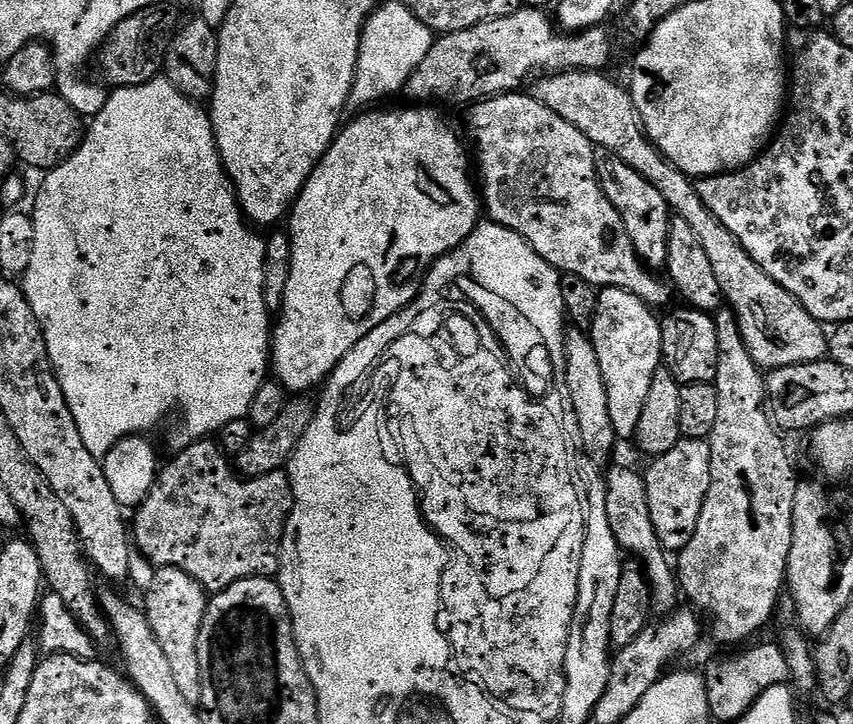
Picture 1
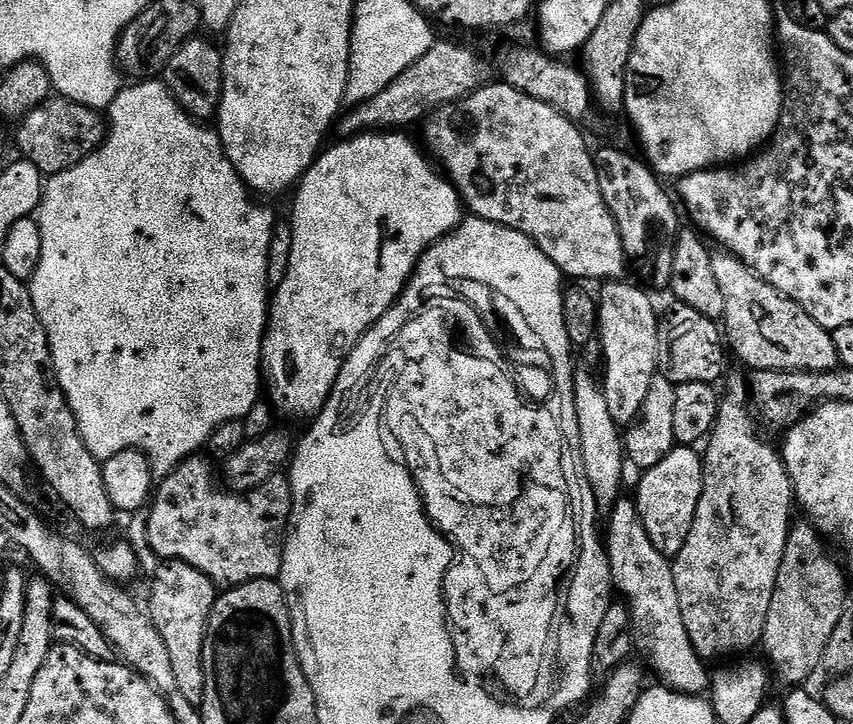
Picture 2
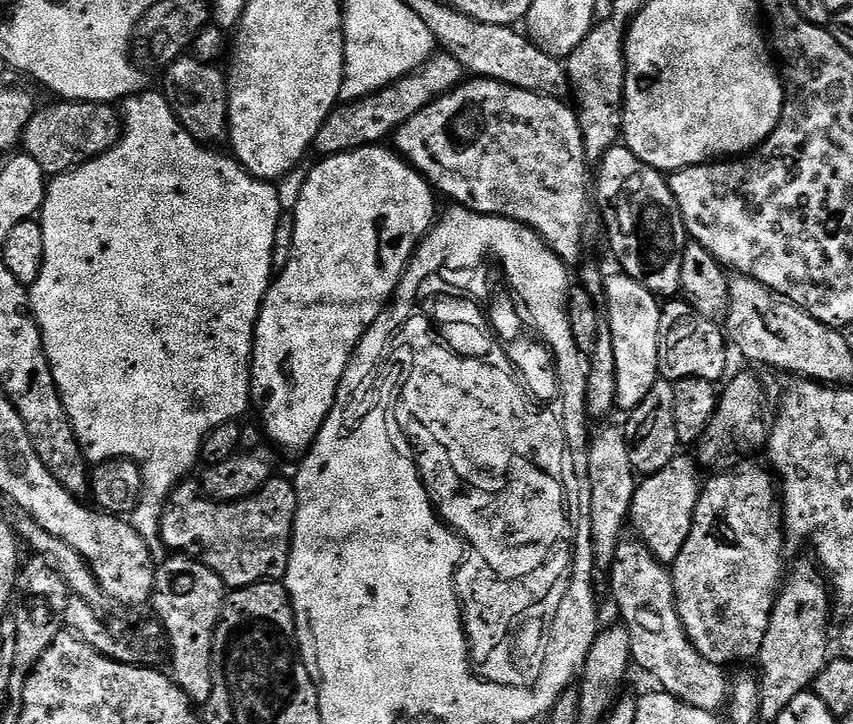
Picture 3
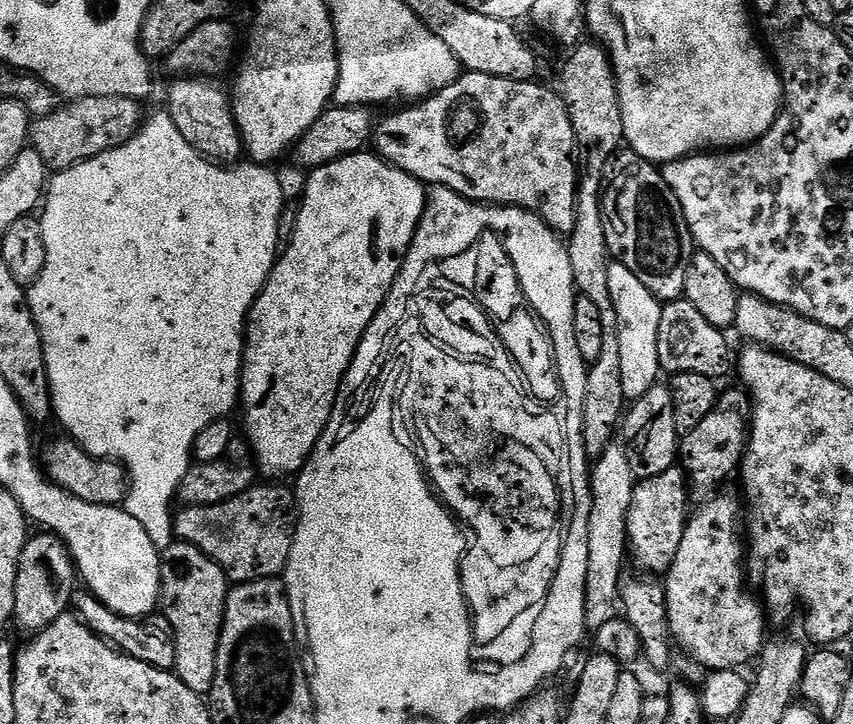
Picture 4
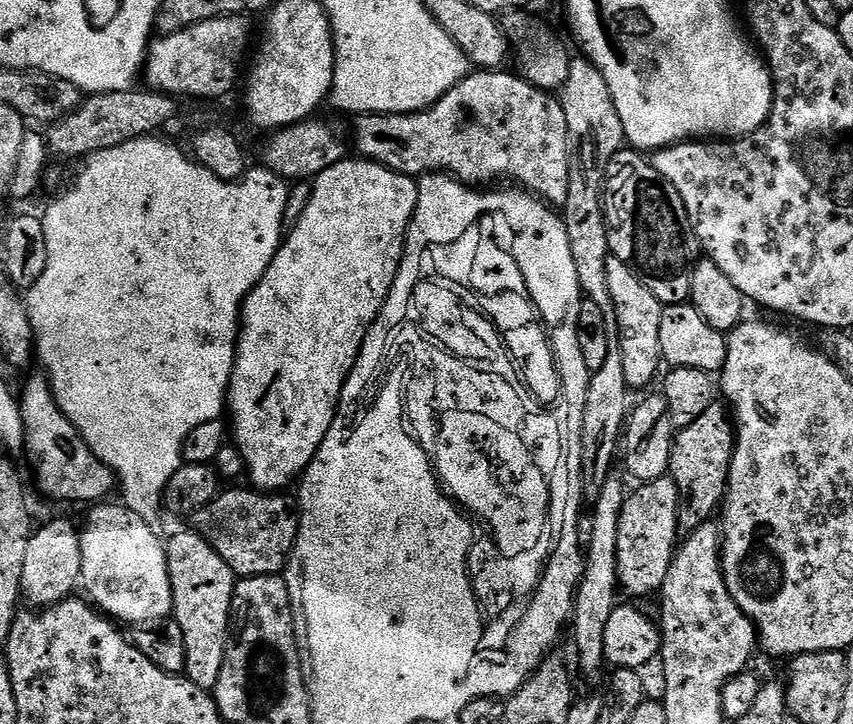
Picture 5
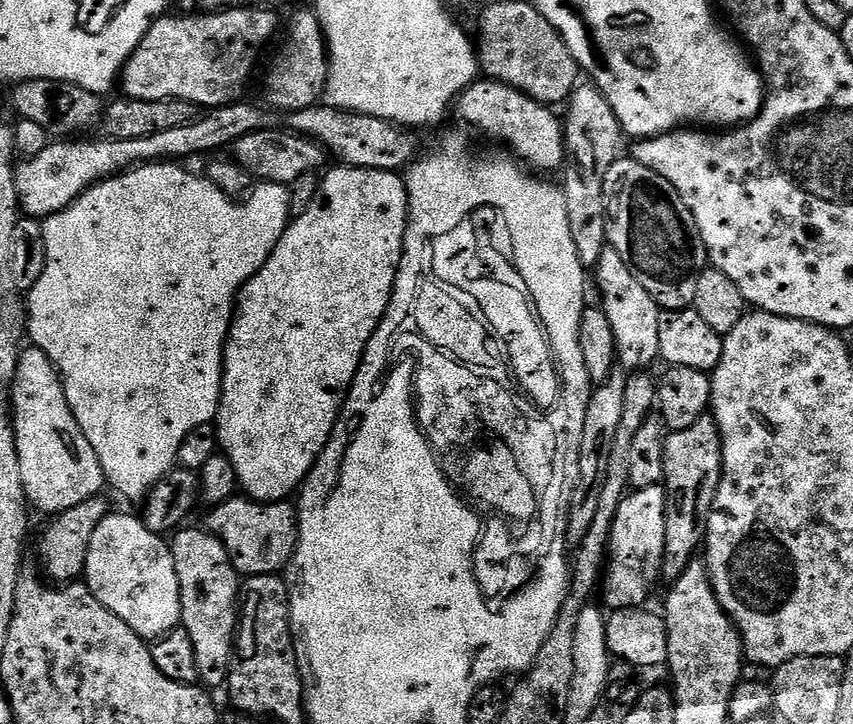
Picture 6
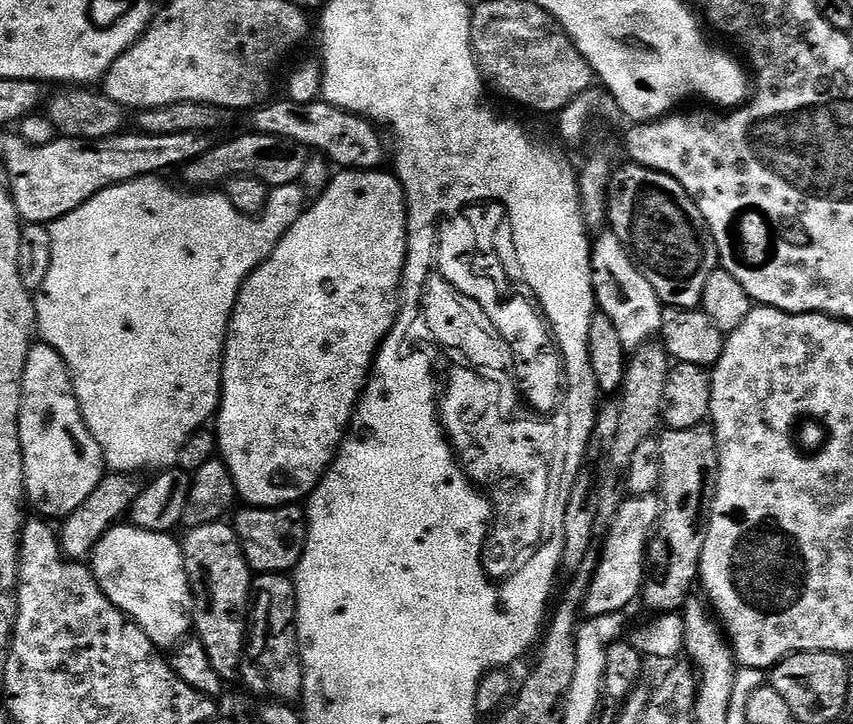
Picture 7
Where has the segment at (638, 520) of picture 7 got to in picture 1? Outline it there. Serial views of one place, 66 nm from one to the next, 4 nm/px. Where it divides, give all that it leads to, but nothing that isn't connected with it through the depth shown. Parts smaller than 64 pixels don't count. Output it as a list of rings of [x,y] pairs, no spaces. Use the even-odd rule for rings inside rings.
[[[680,439],[670,451],[651,461],[648,472],[643,473],[646,486],[646,502],[650,510],[650,522],[654,522],[654,534],[658,534],[661,548],[669,554],[678,554],[694,538],[694,526],[702,514],[702,502],[706,502],[706,490],[710,490],[710,450],[707,440]]]

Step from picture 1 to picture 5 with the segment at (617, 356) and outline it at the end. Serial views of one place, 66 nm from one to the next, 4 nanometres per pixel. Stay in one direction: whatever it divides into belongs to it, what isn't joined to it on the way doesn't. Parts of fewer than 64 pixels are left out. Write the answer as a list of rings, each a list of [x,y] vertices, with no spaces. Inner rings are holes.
[[[609,255],[606,262],[606,282],[610,286],[610,298],[614,298],[614,310],[618,314],[618,330],[622,346],[622,366],[626,366],[626,382],[629,389],[644,388],[662,368],[658,330],[662,326],[665,305],[660,303],[642,282],[617,256]]]

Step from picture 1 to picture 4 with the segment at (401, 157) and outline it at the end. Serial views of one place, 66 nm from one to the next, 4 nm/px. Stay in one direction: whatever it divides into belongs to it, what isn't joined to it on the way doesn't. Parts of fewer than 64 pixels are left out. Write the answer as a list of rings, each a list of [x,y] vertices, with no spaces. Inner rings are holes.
[[[368,150],[311,169],[309,176],[304,200],[299,201],[297,229],[250,310],[244,338],[239,399],[242,412],[244,408],[242,432],[252,448],[255,467],[268,478],[295,477],[322,438],[354,354],[374,314],[386,302],[390,286],[401,277],[400,267],[426,199],[425,185]]]

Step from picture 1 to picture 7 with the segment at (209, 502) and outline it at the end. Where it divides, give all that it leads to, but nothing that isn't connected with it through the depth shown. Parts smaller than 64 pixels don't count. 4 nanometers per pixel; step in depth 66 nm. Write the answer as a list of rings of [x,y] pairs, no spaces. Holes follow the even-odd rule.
[[[251,506],[241,507],[241,512],[235,513],[234,529],[237,542],[240,544],[241,553],[244,555],[249,568],[253,573],[283,572],[291,573],[304,553],[304,543],[308,537],[308,521],[306,512],[300,506],[285,506],[283,508],[254,508]]]

